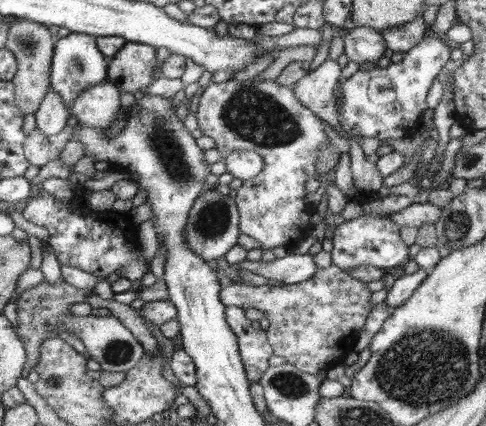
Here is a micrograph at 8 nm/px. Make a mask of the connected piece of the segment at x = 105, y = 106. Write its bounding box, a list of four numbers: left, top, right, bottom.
[71,79,120,127]

